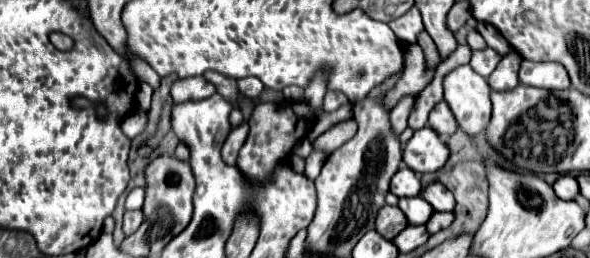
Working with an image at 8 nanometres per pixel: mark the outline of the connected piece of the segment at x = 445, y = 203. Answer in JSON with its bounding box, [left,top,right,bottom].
[423,182,455,212]

